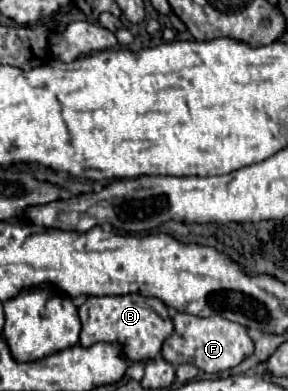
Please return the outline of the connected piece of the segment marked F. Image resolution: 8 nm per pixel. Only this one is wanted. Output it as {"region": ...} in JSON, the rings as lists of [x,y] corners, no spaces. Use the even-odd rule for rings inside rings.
{"region":[[[174,314],[172,324],[174,324],[174,332],[170,338],[164,340],[160,350],[164,360],[168,358],[172,366],[180,366],[182,362],[188,362],[200,368],[202,372],[214,374],[214,372],[224,372],[228,368],[238,366],[246,356],[254,352],[254,342],[250,340],[246,328],[226,318],[220,318],[220,316],[200,318],[192,314]]]}

